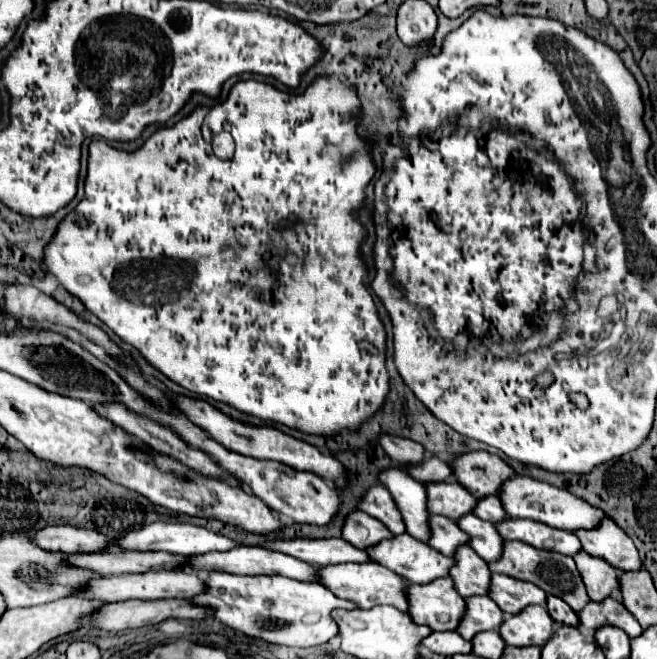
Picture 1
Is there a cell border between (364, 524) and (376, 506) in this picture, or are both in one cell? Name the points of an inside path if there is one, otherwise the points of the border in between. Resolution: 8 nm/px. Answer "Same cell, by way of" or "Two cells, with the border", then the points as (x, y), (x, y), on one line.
Two cells, with the border (359, 509), (380, 520), (388, 528), (388, 531), (391, 531), (394, 535)

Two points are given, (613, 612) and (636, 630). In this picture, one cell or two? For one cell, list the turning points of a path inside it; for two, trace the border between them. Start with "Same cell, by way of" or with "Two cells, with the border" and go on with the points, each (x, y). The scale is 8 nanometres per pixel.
Same cell, by way of (623, 619)

